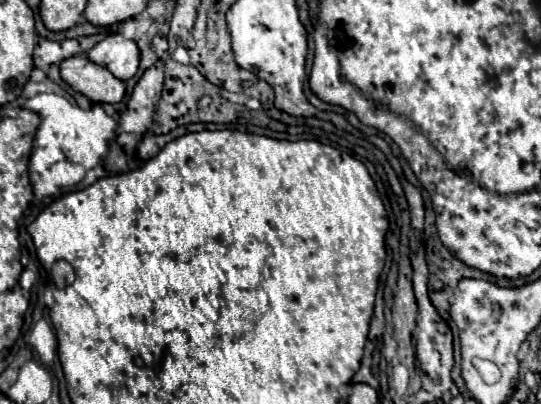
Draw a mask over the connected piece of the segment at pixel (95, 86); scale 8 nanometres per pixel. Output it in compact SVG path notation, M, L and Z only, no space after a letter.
M72 56L60 64L60 76L76 92L98 104L116 104L124 98L124 82L86 56Z

